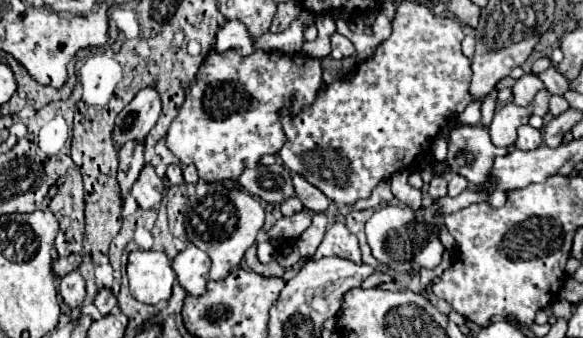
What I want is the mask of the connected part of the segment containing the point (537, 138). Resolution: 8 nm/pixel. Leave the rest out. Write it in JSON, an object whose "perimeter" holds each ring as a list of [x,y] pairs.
{"perimeter":[[[521,126],[519,130],[517,130],[517,142],[515,142],[515,146],[519,148],[519,150],[535,150],[535,148],[539,148],[543,144],[543,138],[541,138],[541,130],[537,130],[537,128],[533,128],[533,126]]]}

